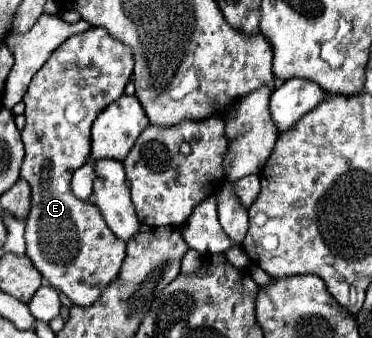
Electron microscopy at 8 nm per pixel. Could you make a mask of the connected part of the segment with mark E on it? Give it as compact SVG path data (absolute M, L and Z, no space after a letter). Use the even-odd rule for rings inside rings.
M89 28L83 34L71 36L53 52L53 56L45 62L31 84L29 92L25 94L25 118L27 124L21 132L25 144L25 158L21 166L21 178L31 186L31 212L25 220L25 242L27 242L27 256L31 258L33 266L41 272L41 276L67 294L67 298L77 306L89 306L99 300L103 288L113 282L121 270L125 258L125 244L117 240L117 236L105 224L99 208L93 202L77 200L69 188L71 176L77 168L81 168L91 154L91 124L97 114L117 100L123 94L125 84L133 74L133 52L127 44L121 44L115 36L109 36L105 28Z

